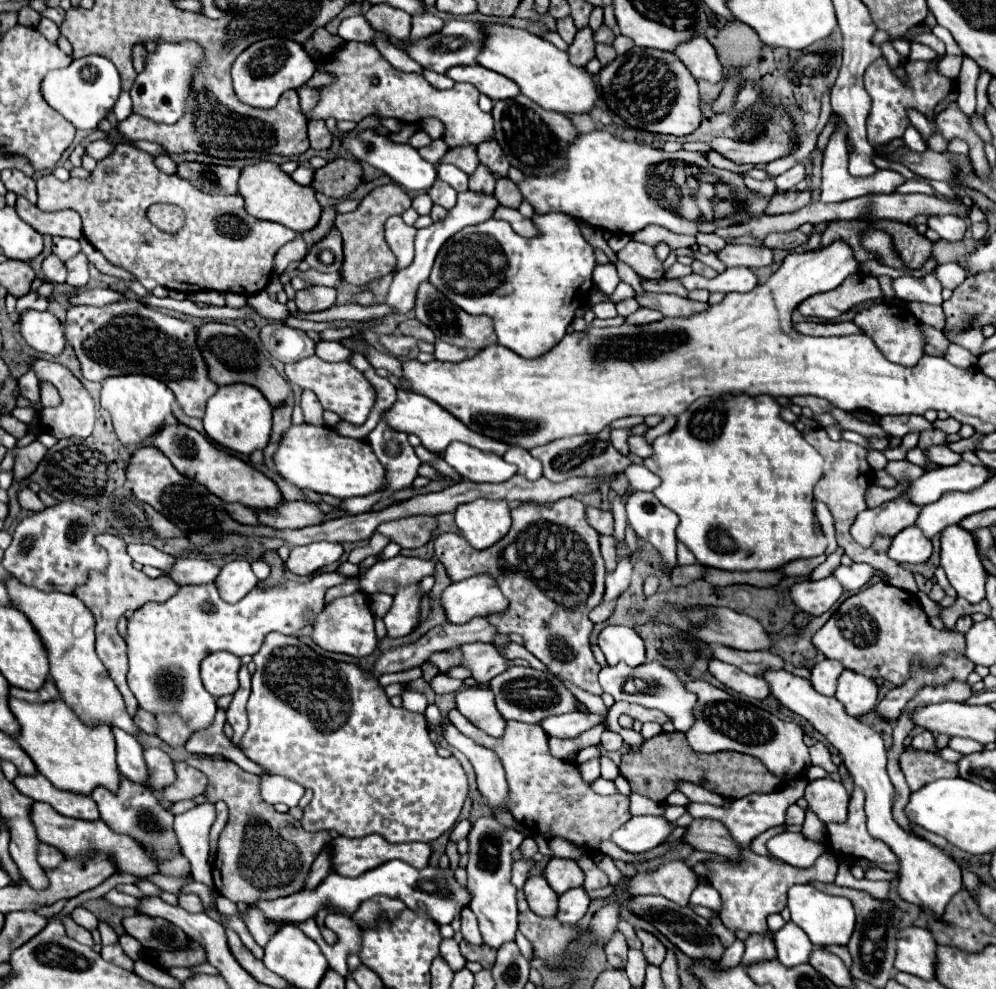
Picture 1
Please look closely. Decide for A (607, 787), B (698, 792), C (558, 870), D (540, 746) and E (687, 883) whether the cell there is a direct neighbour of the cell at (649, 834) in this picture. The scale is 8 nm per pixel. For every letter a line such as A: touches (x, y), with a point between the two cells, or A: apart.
A: apart
B: apart
C: apart
D: touches (620, 827)
E: apart

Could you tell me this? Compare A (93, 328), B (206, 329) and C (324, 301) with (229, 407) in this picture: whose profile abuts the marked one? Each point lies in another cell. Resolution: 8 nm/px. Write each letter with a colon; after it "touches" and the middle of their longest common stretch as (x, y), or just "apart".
A: touches (207, 402)
B: touches (252, 386)
C: apart

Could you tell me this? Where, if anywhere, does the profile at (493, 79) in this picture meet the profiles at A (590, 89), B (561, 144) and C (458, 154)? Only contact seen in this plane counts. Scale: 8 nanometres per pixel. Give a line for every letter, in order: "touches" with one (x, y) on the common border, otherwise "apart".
A: touches (503, 75)
B: touches (507, 99)
C: apart

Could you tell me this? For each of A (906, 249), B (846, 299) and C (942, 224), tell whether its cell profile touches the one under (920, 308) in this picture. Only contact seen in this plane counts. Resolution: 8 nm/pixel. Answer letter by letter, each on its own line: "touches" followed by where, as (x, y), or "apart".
A: apart
B: apart
C: apart

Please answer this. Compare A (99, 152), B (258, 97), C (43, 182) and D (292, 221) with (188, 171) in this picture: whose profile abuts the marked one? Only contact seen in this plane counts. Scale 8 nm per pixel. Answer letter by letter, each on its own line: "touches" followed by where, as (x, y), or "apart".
A: apart
B: apart
C: touches (200, 189)
D: touches (237, 181)

